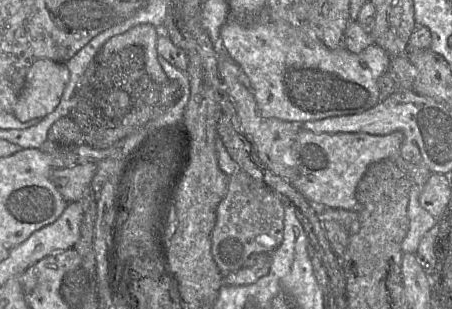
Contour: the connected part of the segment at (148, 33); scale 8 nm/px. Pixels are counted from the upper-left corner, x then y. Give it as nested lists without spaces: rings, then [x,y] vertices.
[[[141,24],[127,32],[110,38],[98,54],[112,54],[132,45],[141,46],[145,51],[146,69],[153,80],[164,83],[167,81],[159,63],[156,44],[159,36],[156,27],[151,24]]]

